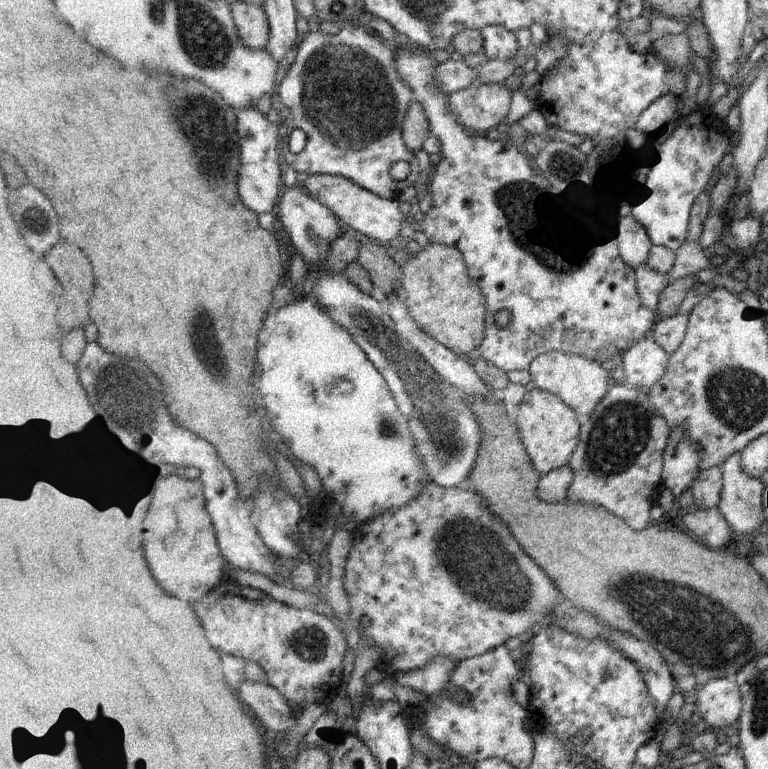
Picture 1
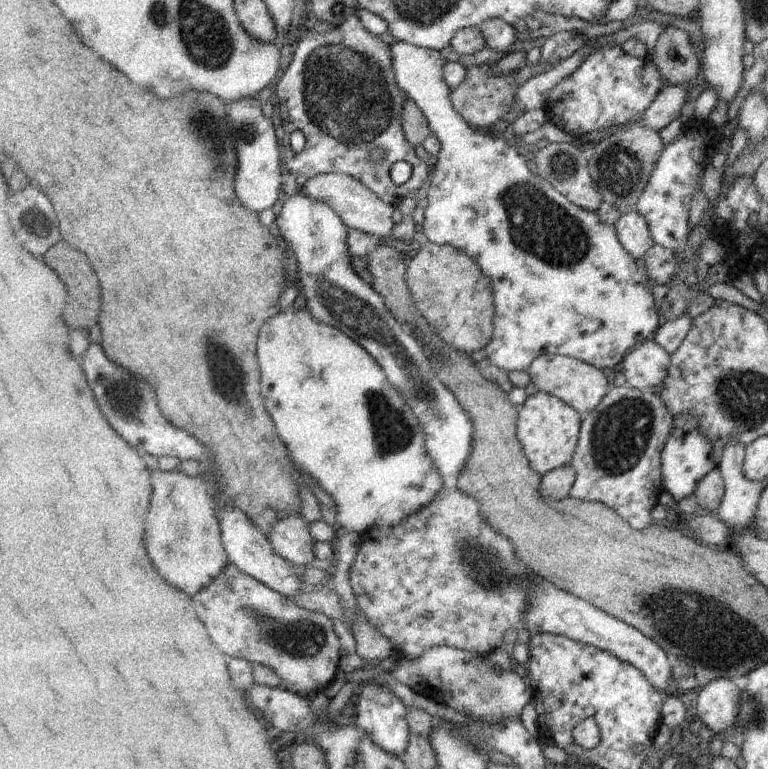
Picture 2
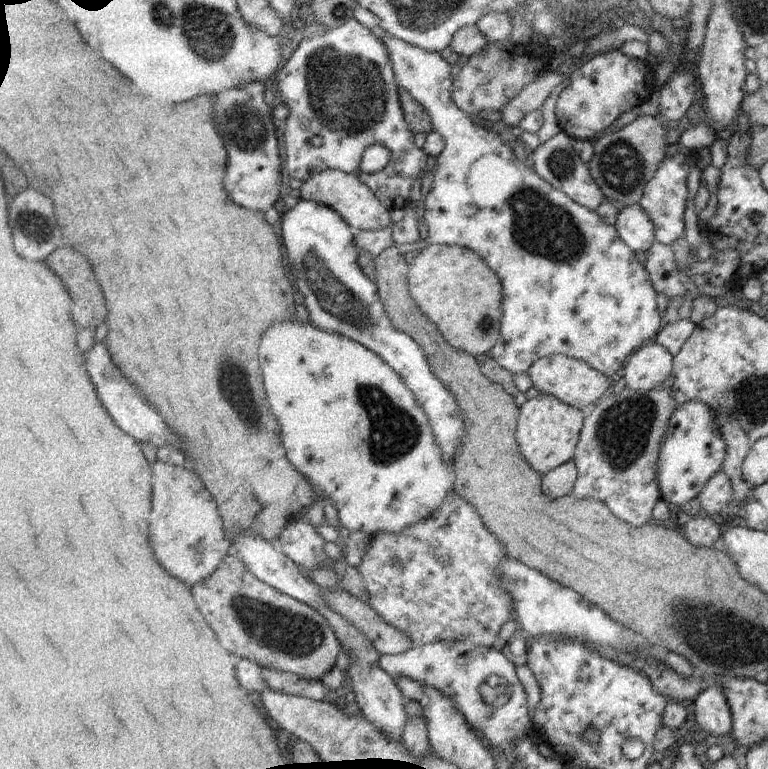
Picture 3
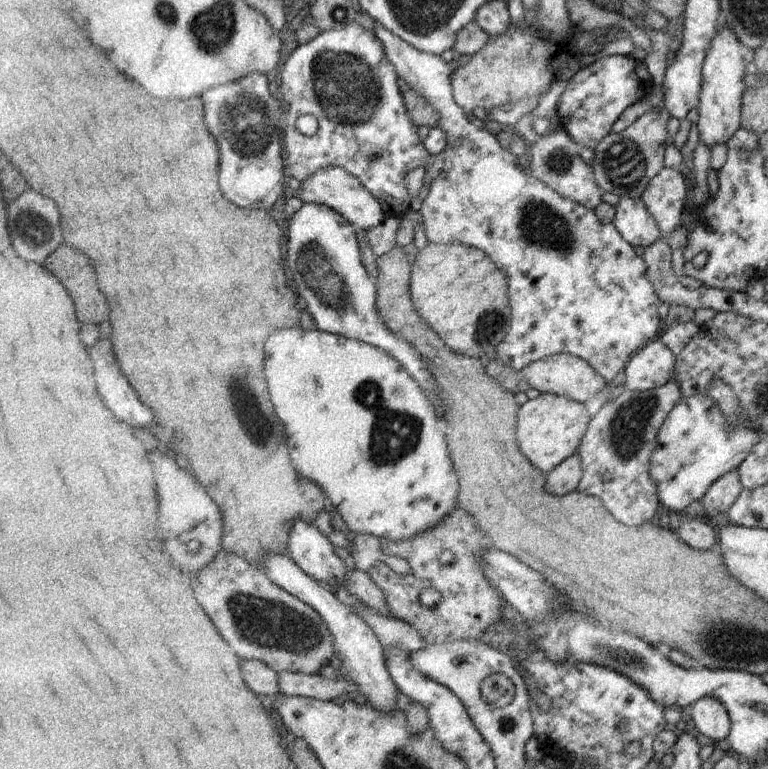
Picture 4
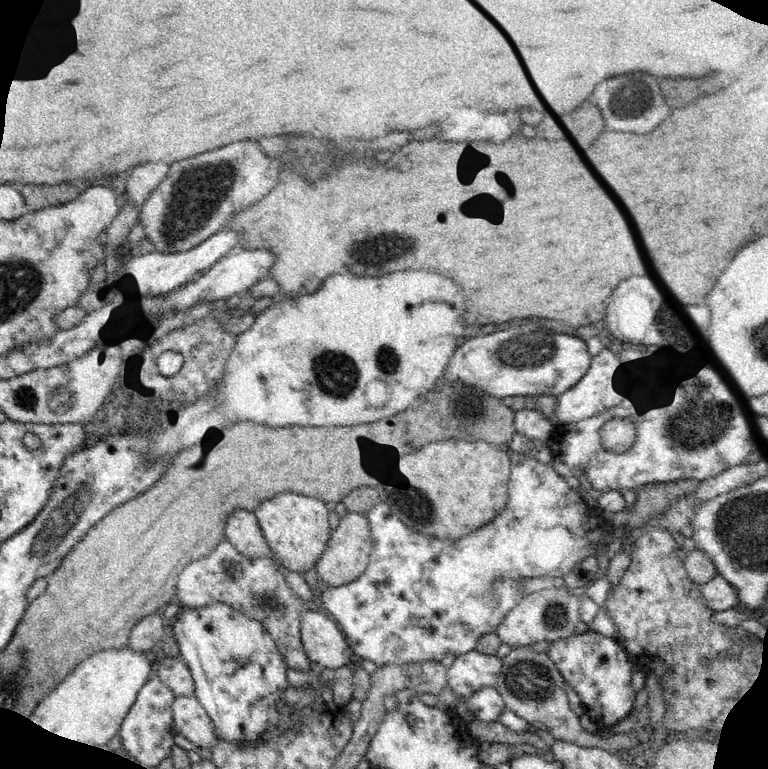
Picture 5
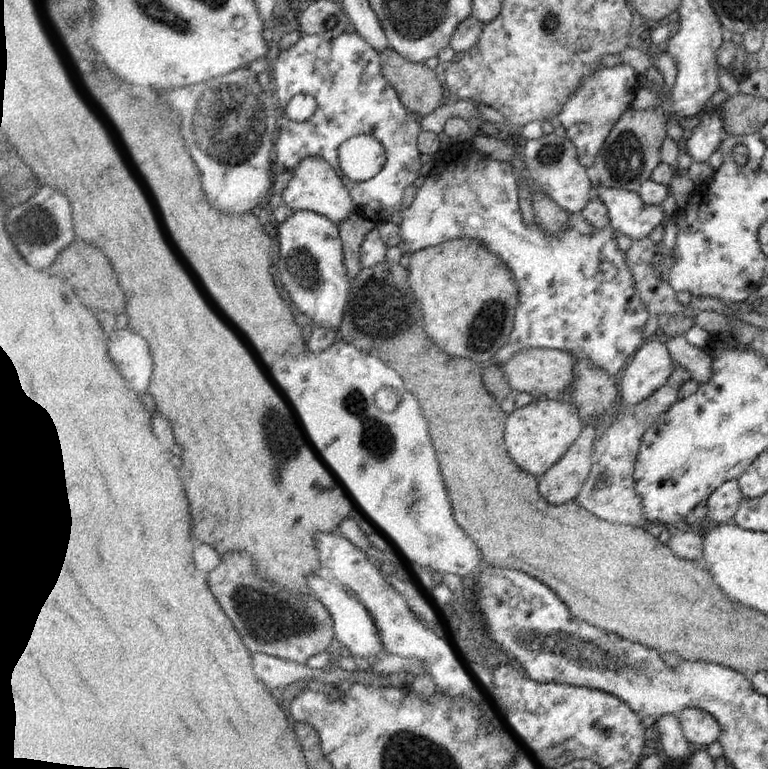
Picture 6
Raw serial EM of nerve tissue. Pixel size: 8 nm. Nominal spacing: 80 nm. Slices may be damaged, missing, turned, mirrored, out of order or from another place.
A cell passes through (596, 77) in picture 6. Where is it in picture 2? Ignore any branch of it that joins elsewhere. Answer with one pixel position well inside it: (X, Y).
(612, 88)

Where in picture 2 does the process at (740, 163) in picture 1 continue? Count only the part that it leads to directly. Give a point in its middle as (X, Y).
(754, 115)

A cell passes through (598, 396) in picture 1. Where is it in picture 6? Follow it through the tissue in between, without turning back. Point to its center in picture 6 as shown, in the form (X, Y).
(537, 372)

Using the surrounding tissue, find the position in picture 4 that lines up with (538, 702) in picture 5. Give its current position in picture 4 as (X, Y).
(644, 145)

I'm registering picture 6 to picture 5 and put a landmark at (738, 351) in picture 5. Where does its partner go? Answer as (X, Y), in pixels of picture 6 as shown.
(217, 53)

